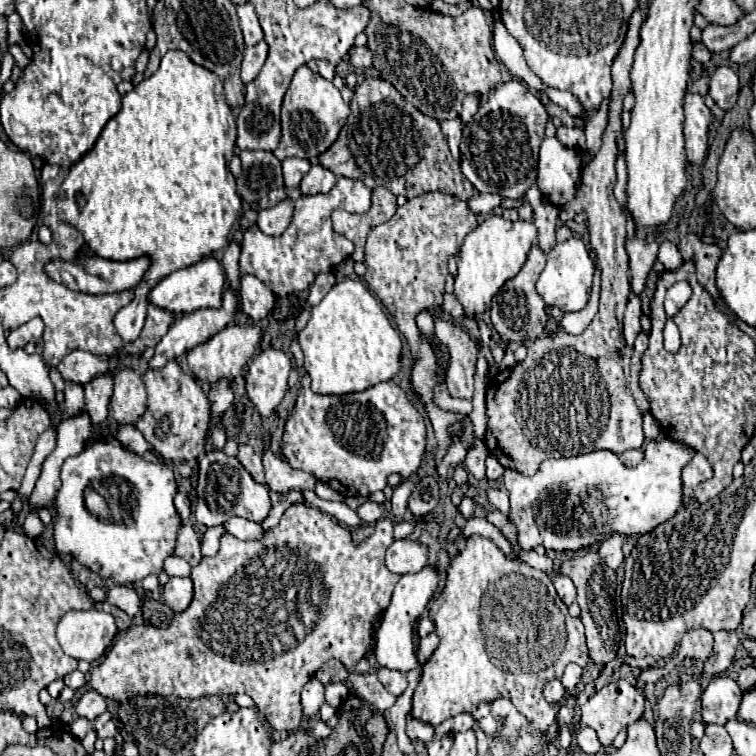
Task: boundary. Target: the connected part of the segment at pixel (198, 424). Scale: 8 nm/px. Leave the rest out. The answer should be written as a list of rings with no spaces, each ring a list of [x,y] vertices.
[[[169,360],[169,364],[165,364],[161,370],[148,369],[143,375],[143,381],[147,392],[147,410],[137,422],[137,428],[143,432],[145,440],[153,444],[155,452],[163,456],[163,460],[173,460],[173,462],[195,460],[205,448],[205,432],[209,426],[209,418],[211,418],[211,402],[207,394],[197,384],[195,376],[189,372],[183,372],[175,360]]]

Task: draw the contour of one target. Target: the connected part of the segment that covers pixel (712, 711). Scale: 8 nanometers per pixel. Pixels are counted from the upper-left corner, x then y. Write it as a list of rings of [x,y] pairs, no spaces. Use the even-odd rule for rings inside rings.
[[[715,676],[701,696],[703,724],[725,724],[737,716],[743,692],[729,676]]]

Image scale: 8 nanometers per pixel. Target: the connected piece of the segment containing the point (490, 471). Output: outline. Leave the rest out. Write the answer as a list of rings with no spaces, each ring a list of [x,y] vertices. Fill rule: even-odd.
[[[489,454],[487,458],[487,480],[497,480],[503,476],[503,466]]]

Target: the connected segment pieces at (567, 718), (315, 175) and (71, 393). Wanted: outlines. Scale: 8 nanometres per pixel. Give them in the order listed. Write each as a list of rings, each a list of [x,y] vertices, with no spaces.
[[[569,696],[566,702],[560,706],[559,712],[557,713],[557,722],[559,725],[571,724],[574,713],[577,709],[577,701],[573,696]]]
[[[321,164],[311,166],[311,170],[301,180],[301,194],[321,194],[329,192],[337,182],[337,176],[323,168]]]
[[[65,382],[65,414],[75,416],[85,410],[85,396],[83,396],[83,386],[75,382]]]

